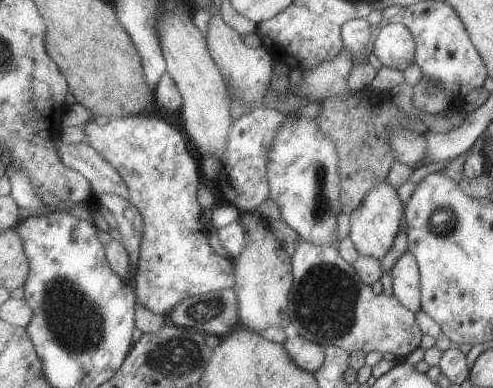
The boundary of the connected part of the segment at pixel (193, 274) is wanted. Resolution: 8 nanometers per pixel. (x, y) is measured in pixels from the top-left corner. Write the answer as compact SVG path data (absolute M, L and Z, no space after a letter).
M134 114L127 115L121 118L111 118L109 119L110 123L106 125L98 125L91 118L85 124L82 124L82 131L86 135L86 143L90 144L96 153L106 161L110 163L110 167L114 171L118 172L118 175L122 178L122 181L128 187L128 201L138 209L139 213L142 215L142 223L144 223L144 231L142 231L142 239L140 240L139 245L139 257L135 265L135 275L133 278L134 281L134 292L135 292L135 301L138 301L142 307L146 307L148 311L152 313L160 314L161 316L169 314L171 309L183 299L190 297L192 295L205 294L211 291L221 290L224 288L232 288L234 285L234 272L233 272L233 262L226 255L221 257L216 254L210 245L208 244L208 225L202 221L200 217L200 205L196 200L196 190L204 183L204 179L200 176L200 160L198 157L193 155L192 149L190 148L190 143L188 142L187 136L184 134L184 131L180 133L174 125L170 125L168 121L160 119L160 117L144 117L144 115Z

